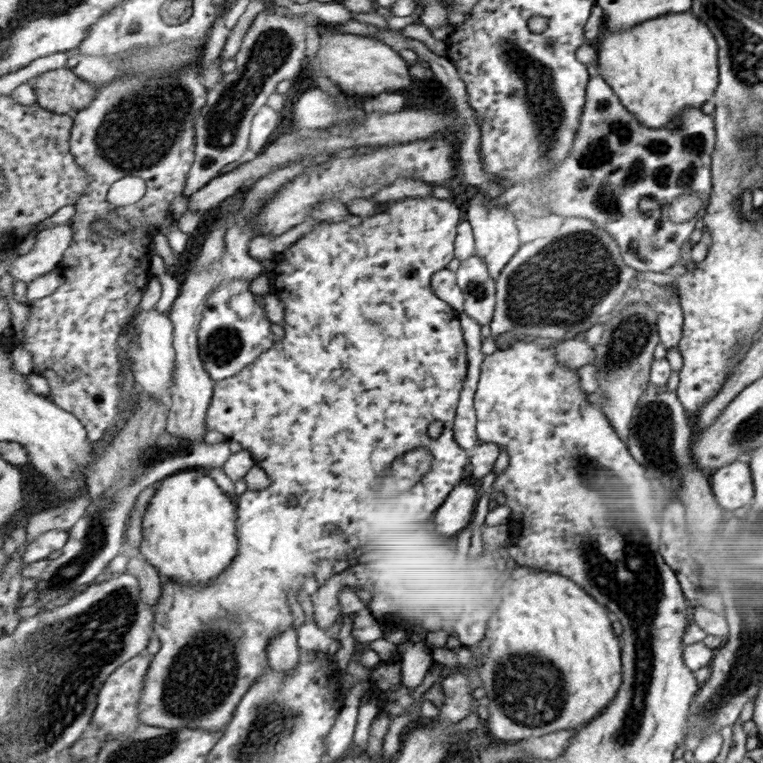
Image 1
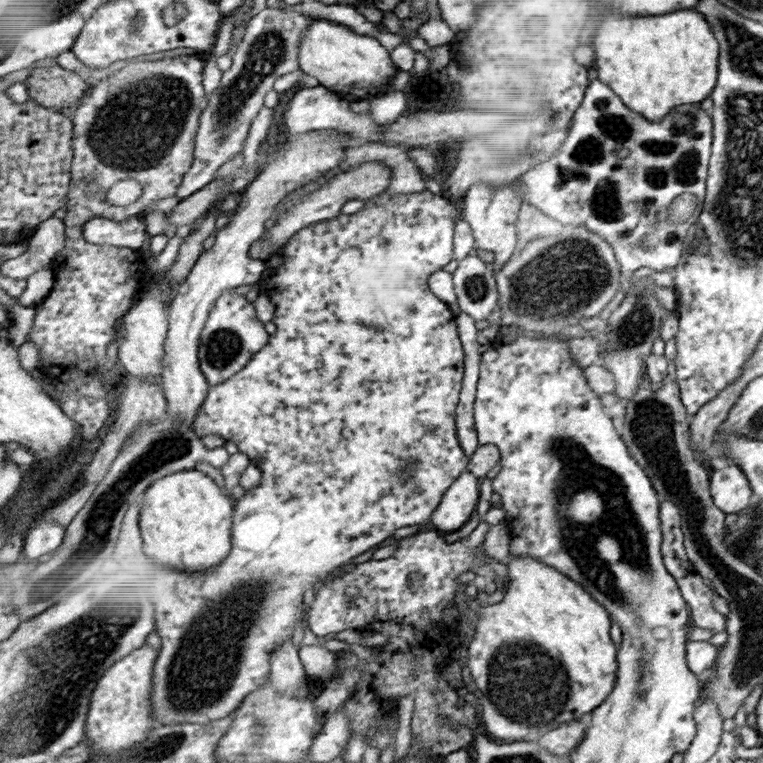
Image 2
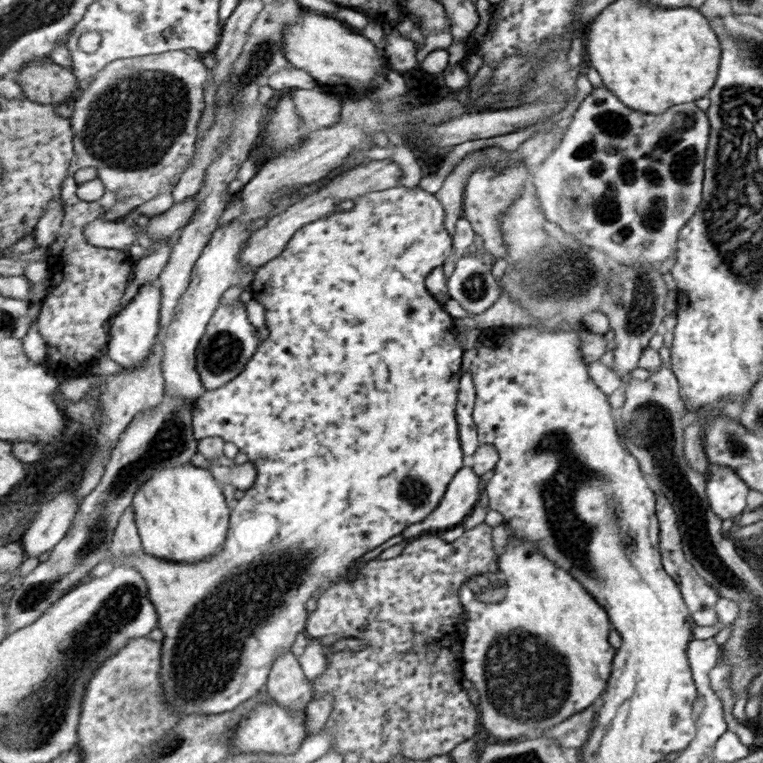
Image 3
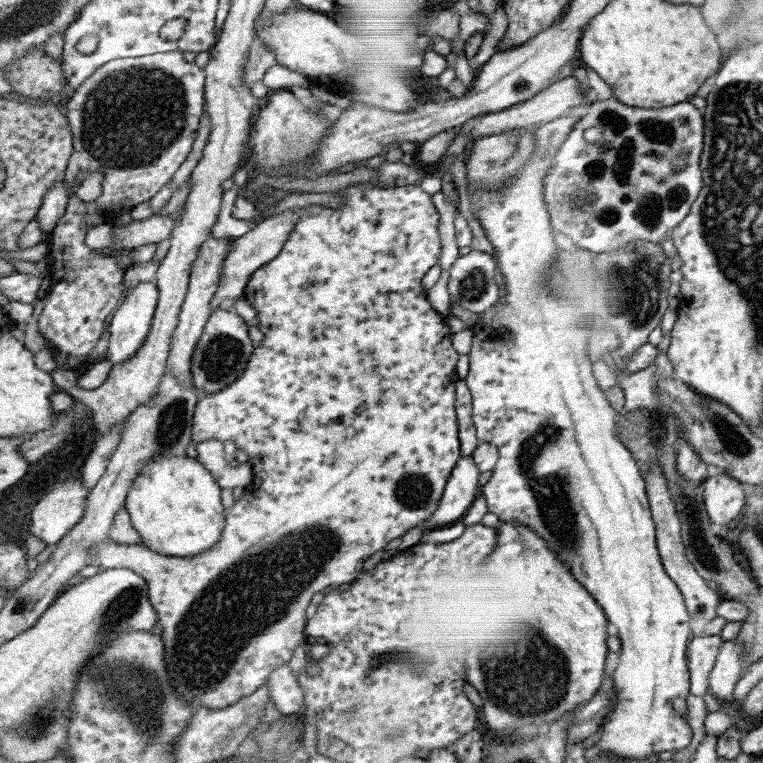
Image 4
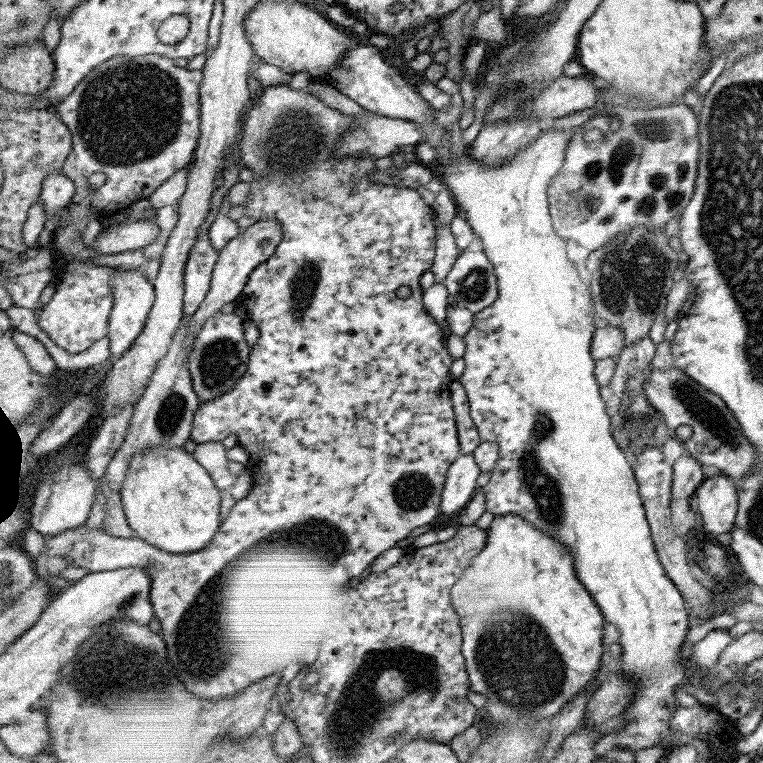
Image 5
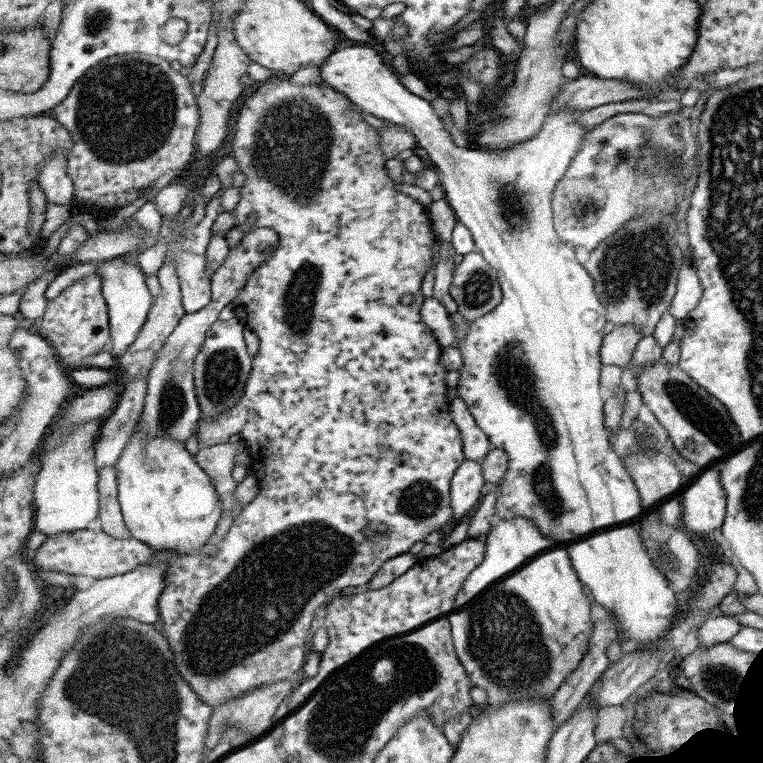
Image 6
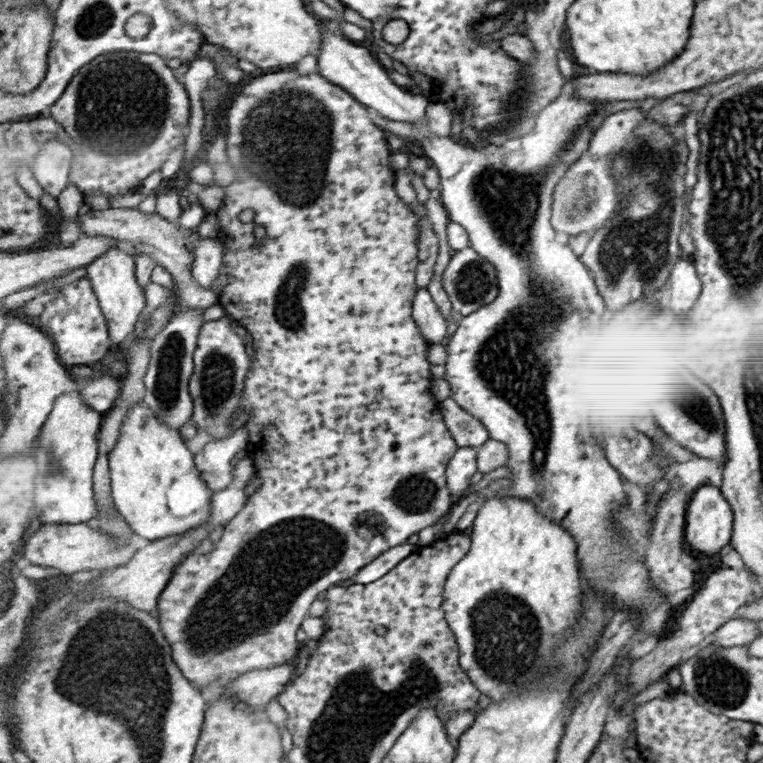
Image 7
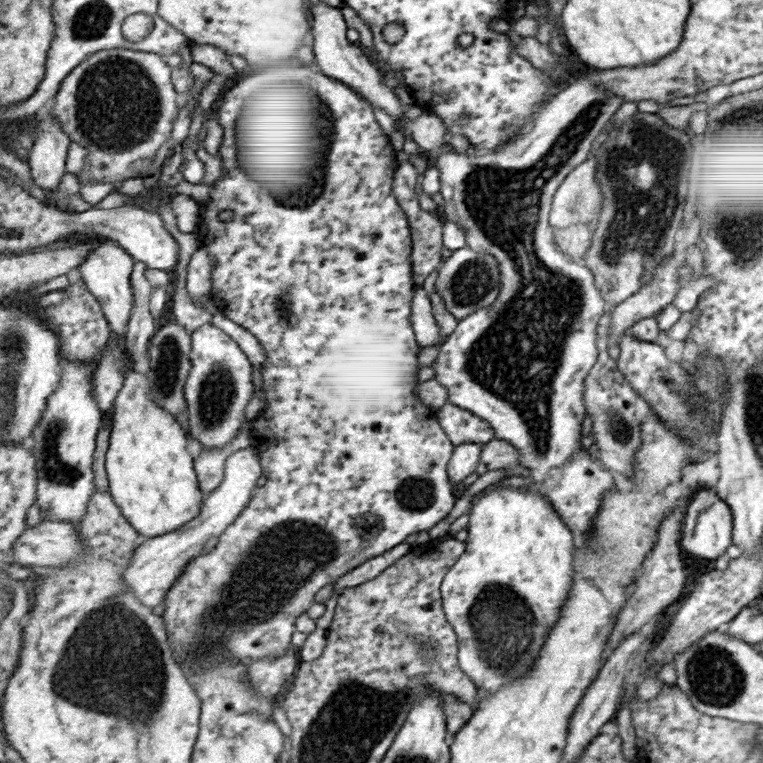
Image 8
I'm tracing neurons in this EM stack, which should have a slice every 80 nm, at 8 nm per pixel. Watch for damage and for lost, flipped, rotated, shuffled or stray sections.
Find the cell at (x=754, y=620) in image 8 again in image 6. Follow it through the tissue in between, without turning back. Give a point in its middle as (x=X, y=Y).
(x=719, y=629)

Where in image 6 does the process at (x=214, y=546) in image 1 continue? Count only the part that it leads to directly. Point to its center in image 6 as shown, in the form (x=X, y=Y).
(x=170, y=503)

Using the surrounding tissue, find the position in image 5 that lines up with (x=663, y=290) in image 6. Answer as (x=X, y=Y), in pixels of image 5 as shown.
(x=660, y=285)

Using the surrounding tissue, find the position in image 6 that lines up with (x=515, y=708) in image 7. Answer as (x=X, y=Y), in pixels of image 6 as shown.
(x=510, y=701)

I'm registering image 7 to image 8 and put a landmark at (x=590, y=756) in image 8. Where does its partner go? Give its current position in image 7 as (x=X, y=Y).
(x=590, y=756)

